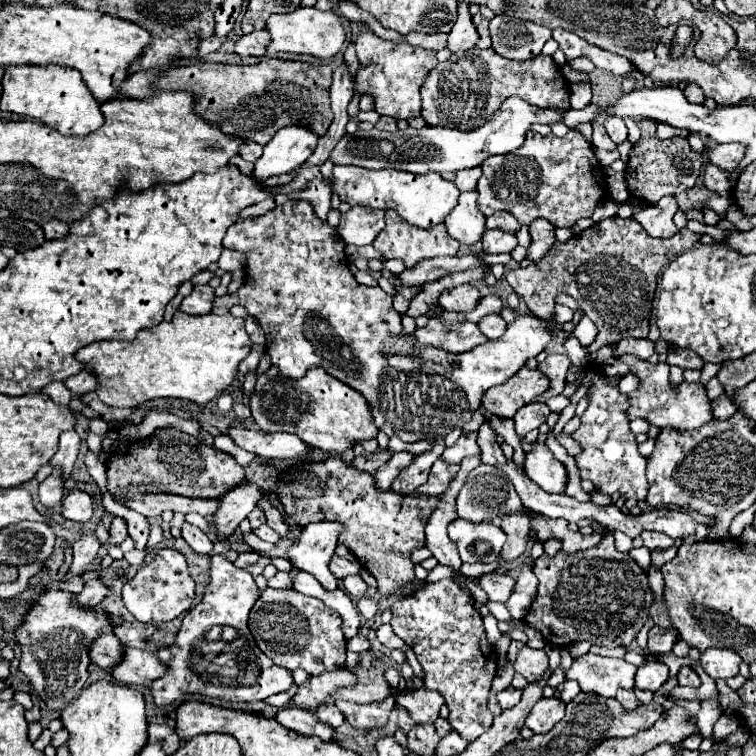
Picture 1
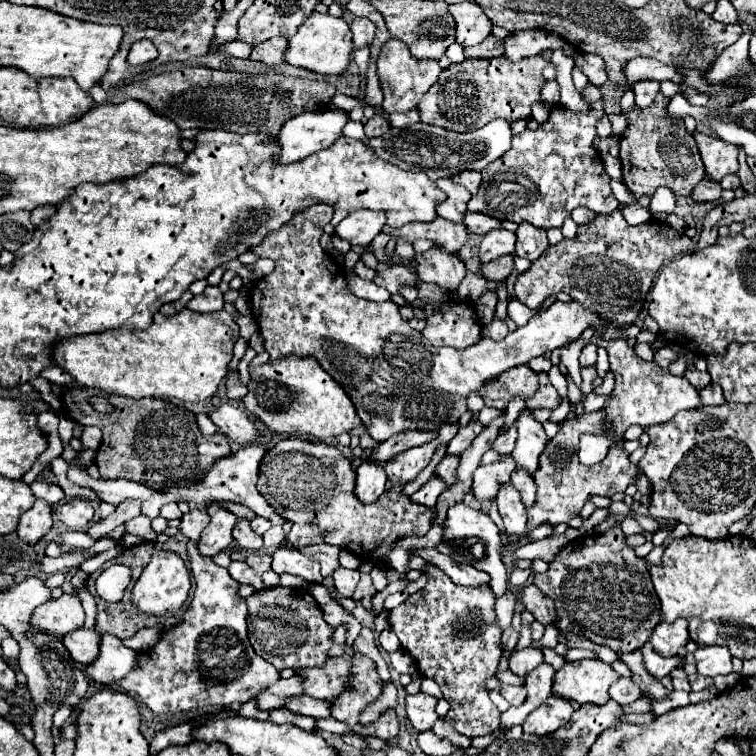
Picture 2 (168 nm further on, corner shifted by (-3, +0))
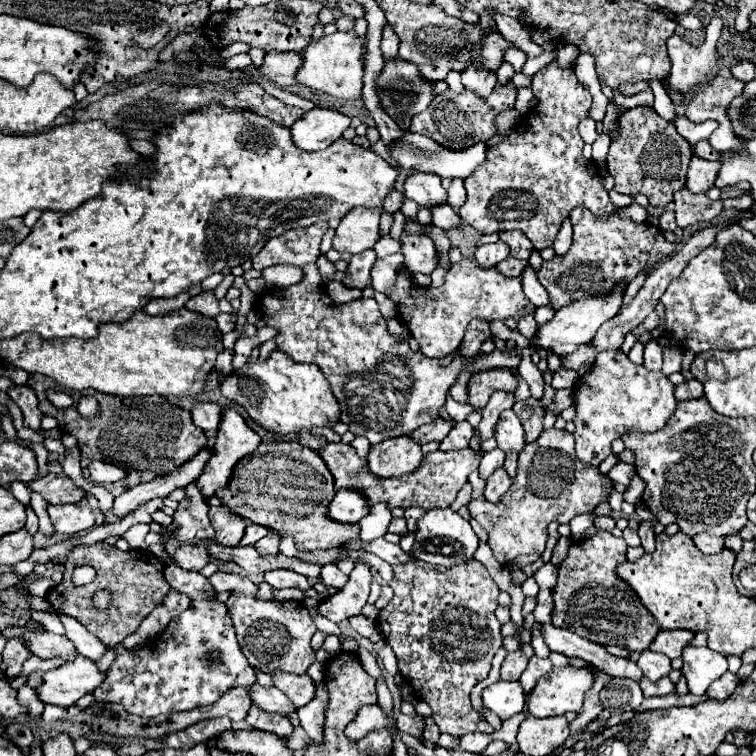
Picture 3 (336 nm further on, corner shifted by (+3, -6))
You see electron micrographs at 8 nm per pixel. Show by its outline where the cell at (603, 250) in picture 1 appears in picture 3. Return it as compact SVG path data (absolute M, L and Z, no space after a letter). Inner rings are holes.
M583 206L575 208L569 218L573 224L573 244L569 252L565 256L553 256L551 260L545 260L537 274L555 310L583 298L583 294L611 294L611 290L615 290L621 282L631 282L647 266L665 262L675 250L675 244L665 240L663 230L647 222L623 220L617 214L595 216Z

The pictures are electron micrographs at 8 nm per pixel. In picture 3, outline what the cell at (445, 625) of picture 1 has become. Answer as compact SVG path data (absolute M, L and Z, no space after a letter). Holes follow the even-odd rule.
M423 560L395 566L395 576L389 582L395 590L393 600L379 612L379 626L385 642L393 648L399 662L401 676L413 686L413 690L431 706L433 720L441 732L453 736L465 736L469 732L487 732L493 728L481 718L481 714L471 706L471 688L485 680L491 670L491 660L501 648L501 624L495 618L499 588L478 560L468 561L453 568L439 568Z

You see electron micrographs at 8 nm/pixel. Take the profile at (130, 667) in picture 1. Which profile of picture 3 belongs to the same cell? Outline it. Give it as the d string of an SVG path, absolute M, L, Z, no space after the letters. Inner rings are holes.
M79 654L75 660L69 660L63 666L45 672L43 686L37 688L37 696L45 704L67 708L81 696L93 692L105 680L105 676L105 672L99 672L97 662Z

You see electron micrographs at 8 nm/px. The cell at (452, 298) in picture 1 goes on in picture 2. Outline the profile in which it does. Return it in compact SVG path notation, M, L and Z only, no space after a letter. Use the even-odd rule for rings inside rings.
M433 246L423 254L415 254L417 274L423 282L433 282L453 292L465 276L465 264L441 246Z

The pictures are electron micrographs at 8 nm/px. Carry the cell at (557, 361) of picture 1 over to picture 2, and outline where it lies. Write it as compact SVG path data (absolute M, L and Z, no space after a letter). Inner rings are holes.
M539 372L539 390L533 396L529 396L525 400L525 404L527 404L529 410L535 410L535 408L555 410L561 404L561 398L559 398L557 390L551 386L547 372Z

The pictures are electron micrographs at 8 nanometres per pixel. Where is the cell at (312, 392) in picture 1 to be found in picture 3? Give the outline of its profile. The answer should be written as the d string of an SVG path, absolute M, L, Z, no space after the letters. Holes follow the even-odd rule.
M275 350L267 362L253 362L235 370L221 382L221 392L225 398L243 406L259 426L275 434L299 434L313 426L333 428L341 420L339 404L319 366L293 362L279 350Z

